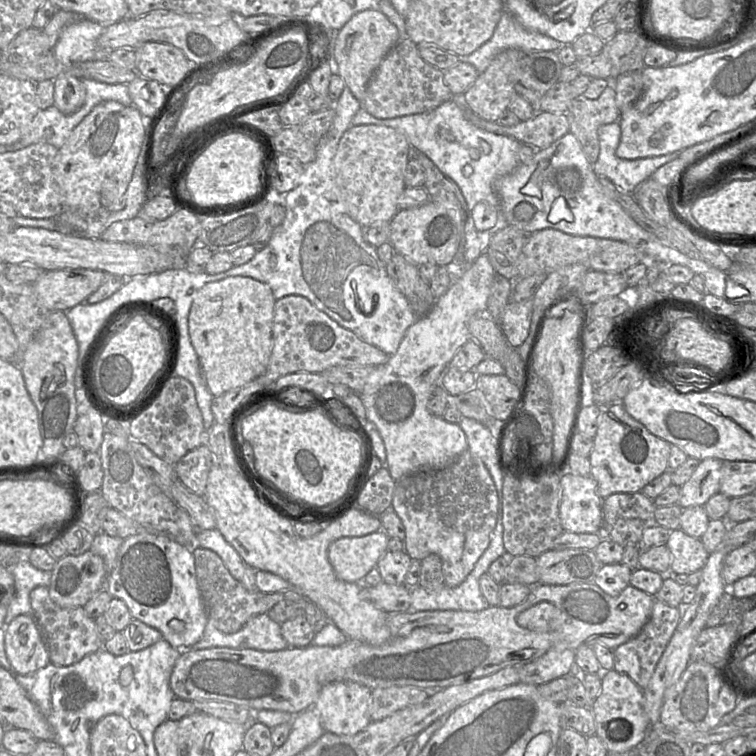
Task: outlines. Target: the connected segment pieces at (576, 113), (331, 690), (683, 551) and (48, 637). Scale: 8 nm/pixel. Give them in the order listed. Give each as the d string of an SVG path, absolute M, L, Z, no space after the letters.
M609 83L597 99L587 99L583 95L574 98L566 115L569 132L578 139L587 160L594 164L600 152L598 128L620 117L614 85Z
M339 681L323 686L313 708L326 732L355 735L372 721L372 689L357 682Z
M680 528L671 530L666 546L671 552L671 572L691 574L701 570L709 552L699 538L687 535Z
M38 586L30 592L32 613L45 646L50 662L58 666L69 666L79 662L90 653L103 649L103 639L96 630L95 619L89 617L83 607L63 608L51 598L47 586Z

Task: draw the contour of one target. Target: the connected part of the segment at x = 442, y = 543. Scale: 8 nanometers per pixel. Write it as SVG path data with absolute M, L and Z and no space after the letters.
M467 449L444 469L419 472L396 480L391 508L405 528L404 551L414 560L422 560L430 554L438 555L442 562L445 585L456 587L473 570L490 543L497 522L498 495L484 463Z

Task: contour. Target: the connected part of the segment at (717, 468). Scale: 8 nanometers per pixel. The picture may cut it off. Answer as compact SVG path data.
M701 460L692 476L680 487L678 505L681 508L704 506L710 497L720 492L723 461Z

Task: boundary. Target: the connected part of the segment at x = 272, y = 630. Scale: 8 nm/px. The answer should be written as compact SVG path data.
M267 613L250 618L236 633L225 634L208 620L202 638L190 649L212 647L279 651L287 649L288 643L281 634L281 624L273 621Z

